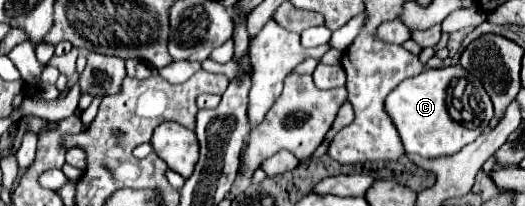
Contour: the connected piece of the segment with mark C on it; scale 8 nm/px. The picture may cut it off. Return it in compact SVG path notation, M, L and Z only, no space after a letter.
M457 65L451 67L439 67L439 69L425 69L417 77L405 79L399 83L387 97L385 109L391 115L401 141L405 145L405 153L417 153L421 157L433 159L433 157L445 157L453 155L465 145L473 143L485 129L485 121L479 127L465 127L463 123L457 123L449 115L449 103L447 93L453 83L453 79L465 79L469 73Z

